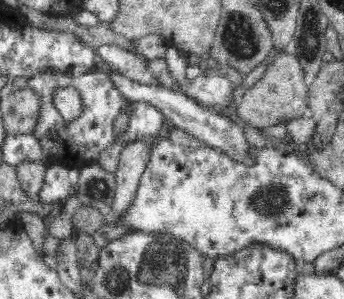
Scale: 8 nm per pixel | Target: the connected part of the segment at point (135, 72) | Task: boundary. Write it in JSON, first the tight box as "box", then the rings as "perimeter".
{"box":[96,43,161,86],"perimeter":[[[119,43],[110,45],[110,47],[102,45],[96,49],[96,52],[102,59],[105,68],[118,70],[126,77],[138,80],[143,85],[152,83],[154,86],[161,86],[160,81],[154,80],[154,76],[151,76],[144,56],[127,51]]]}

